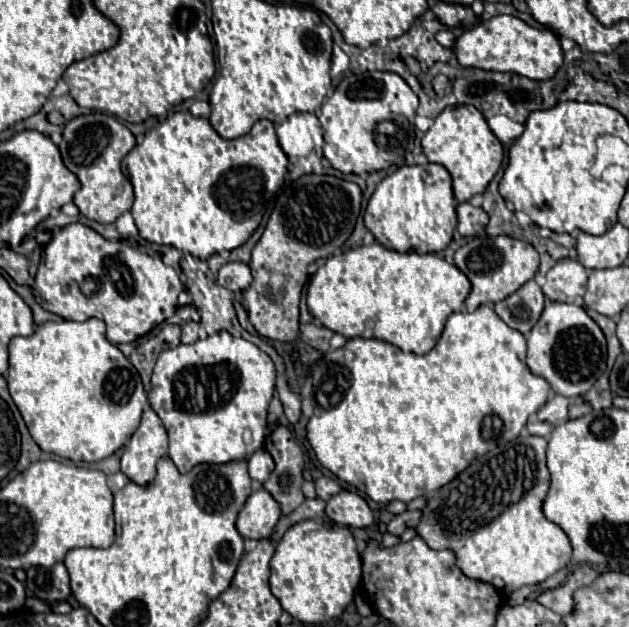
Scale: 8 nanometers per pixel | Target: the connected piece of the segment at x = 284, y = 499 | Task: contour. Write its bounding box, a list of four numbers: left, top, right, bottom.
[262,425,304,515]

